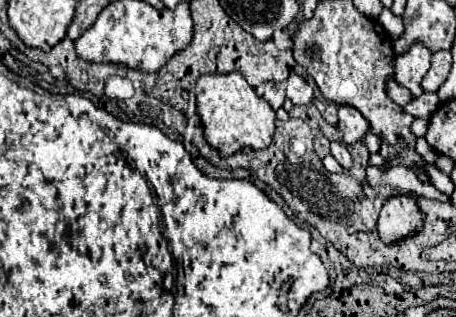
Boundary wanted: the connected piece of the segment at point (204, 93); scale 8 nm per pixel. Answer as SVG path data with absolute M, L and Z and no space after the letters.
M241 73L201 75L197 79L197 113L203 123L205 139L221 155L233 155L243 147L265 149L271 145L275 133L275 111L255 93Z

